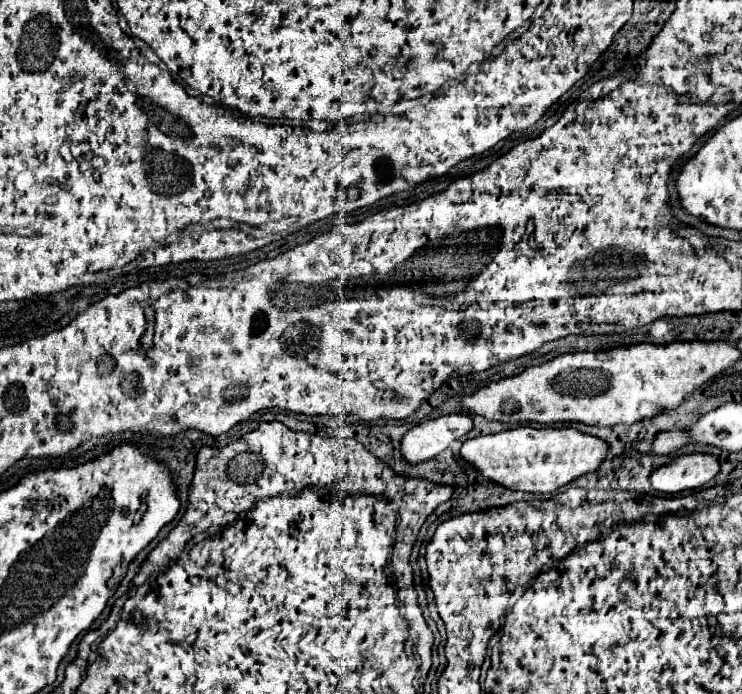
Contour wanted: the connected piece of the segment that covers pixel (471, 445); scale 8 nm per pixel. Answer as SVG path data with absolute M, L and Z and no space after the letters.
M516 427L494 435L466 439L460 447L460 457L470 463L488 481L506 489L528 493L552 493L562 485L598 469L608 453L608 445L598 437L580 433L572 427L534 429Z

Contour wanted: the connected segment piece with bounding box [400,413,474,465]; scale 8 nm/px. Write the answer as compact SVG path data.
M464 413L442 415L438 419L414 425L400 439L402 457L410 465L432 459L438 453L442 453L452 441L462 439L472 427L472 417Z

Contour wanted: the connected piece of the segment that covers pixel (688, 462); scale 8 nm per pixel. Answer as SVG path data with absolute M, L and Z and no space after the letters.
M694 453L676 457L670 465L658 467L650 475L650 483L662 493L680 493L686 489L696 489L712 481L720 471L718 461L712 455Z

